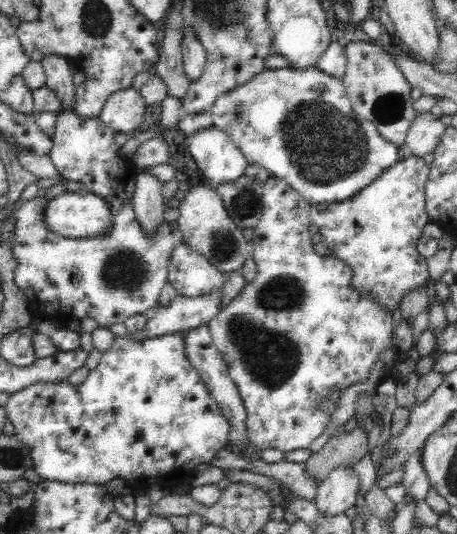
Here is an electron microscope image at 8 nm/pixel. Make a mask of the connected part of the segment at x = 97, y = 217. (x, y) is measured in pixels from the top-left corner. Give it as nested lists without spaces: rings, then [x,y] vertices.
[[[81,189],[78,192],[67,192],[47,200],[43,208],[42,222],[50,232],[57,234],[57,236],[91,238],[91,236],[111,230],[111,211],[103,198]]]

